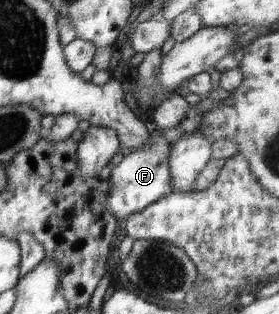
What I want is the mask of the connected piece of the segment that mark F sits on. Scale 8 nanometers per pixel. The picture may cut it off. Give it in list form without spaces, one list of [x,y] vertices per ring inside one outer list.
[[[157,130],[150,134],[148,144],[149,146],[124,156],[123,160],[111,170],[111,187],[107,195],[107,207],[118,221],[126,220],[130,215],[142,212],[145,207],[157,202],[158,199],[172,194],[173,188],[169,180],[171,143]]]

